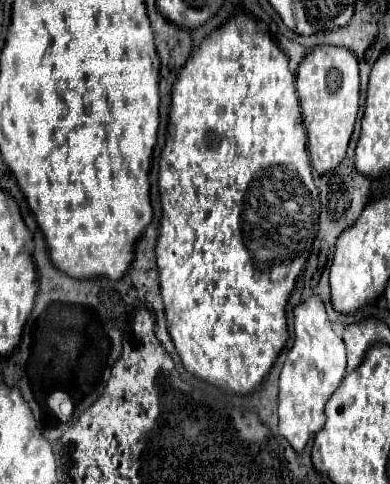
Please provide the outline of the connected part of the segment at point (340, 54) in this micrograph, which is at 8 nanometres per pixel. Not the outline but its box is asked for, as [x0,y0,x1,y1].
[295,46,359,174]

